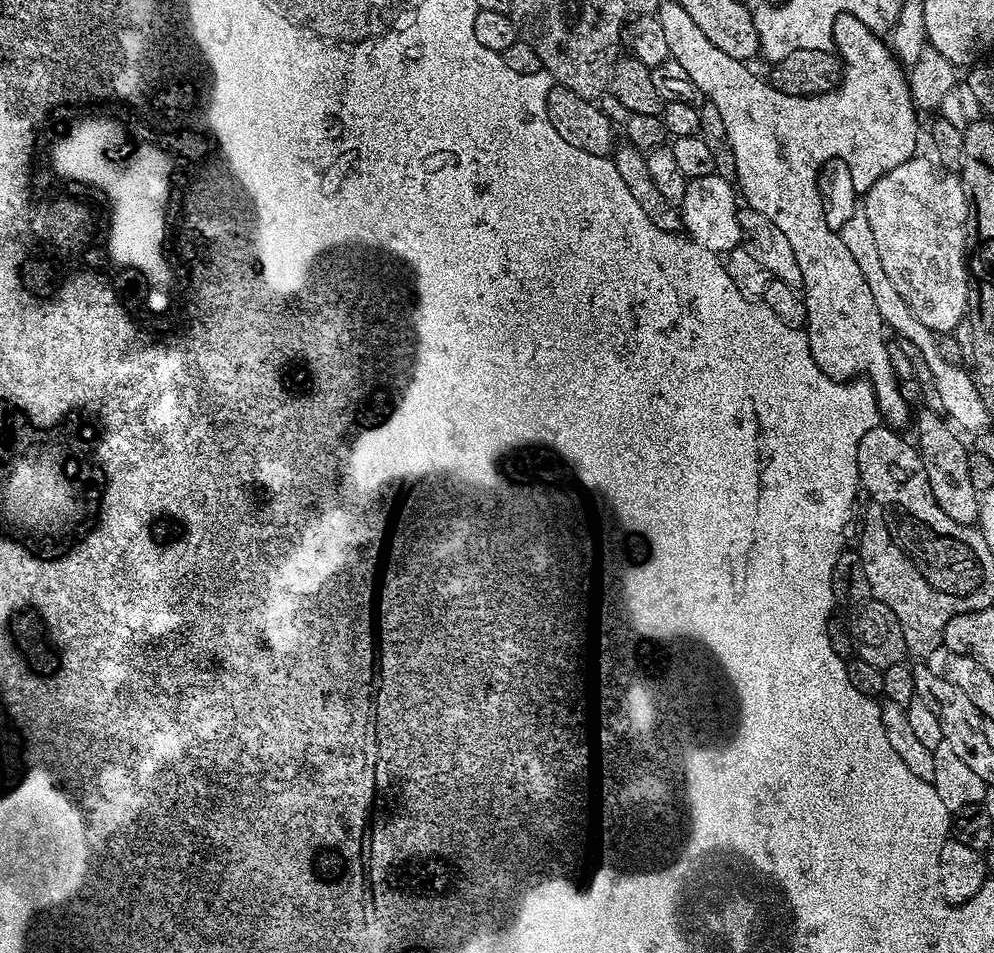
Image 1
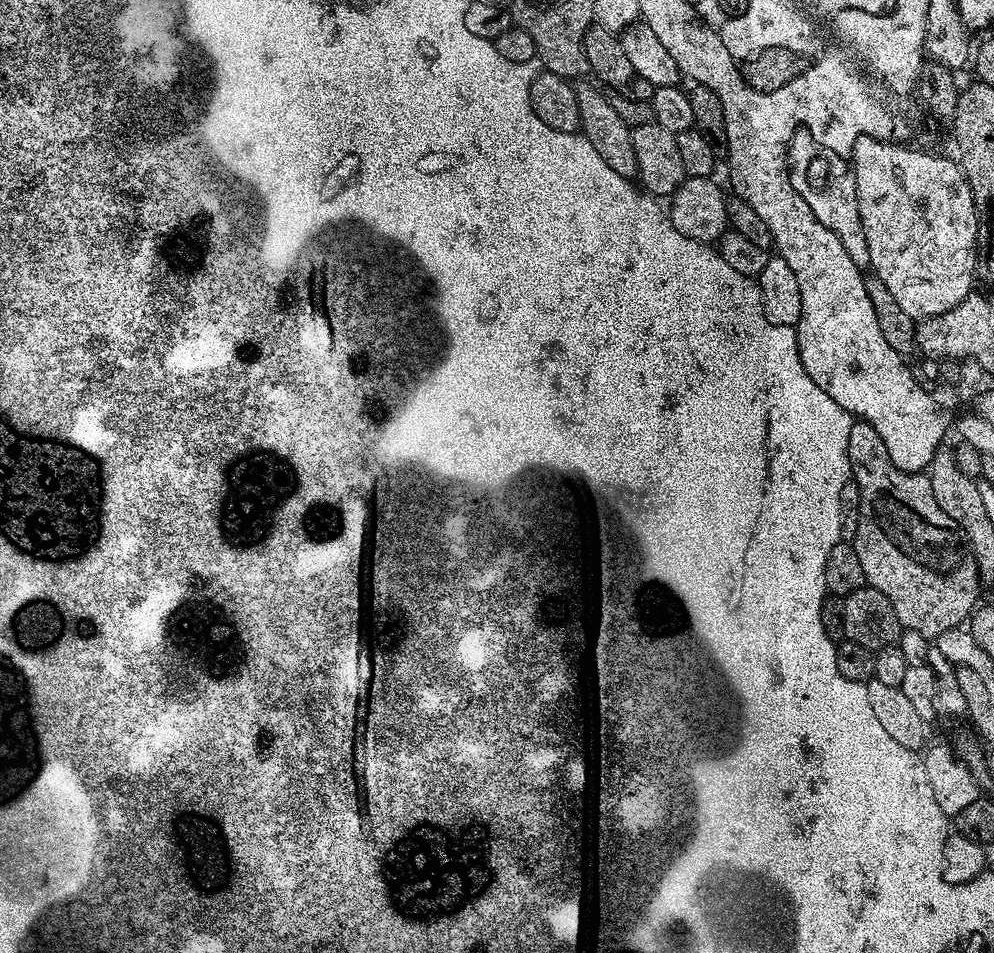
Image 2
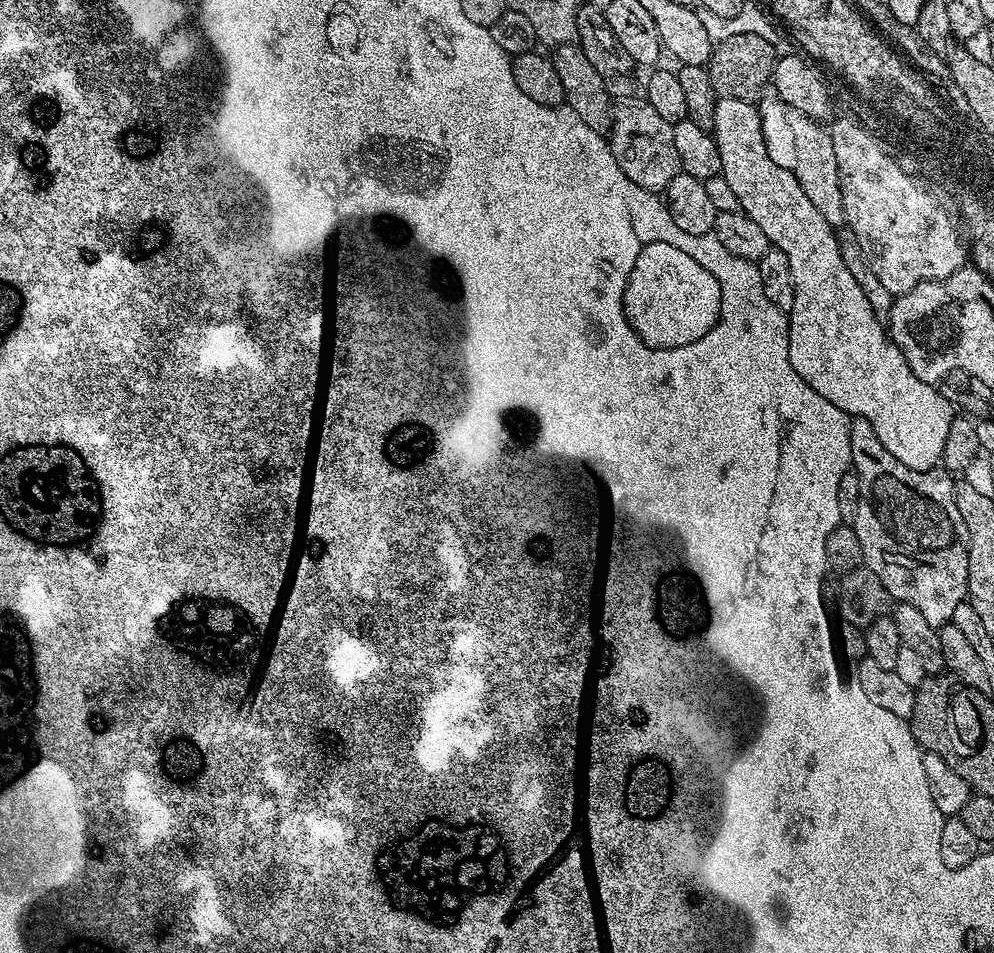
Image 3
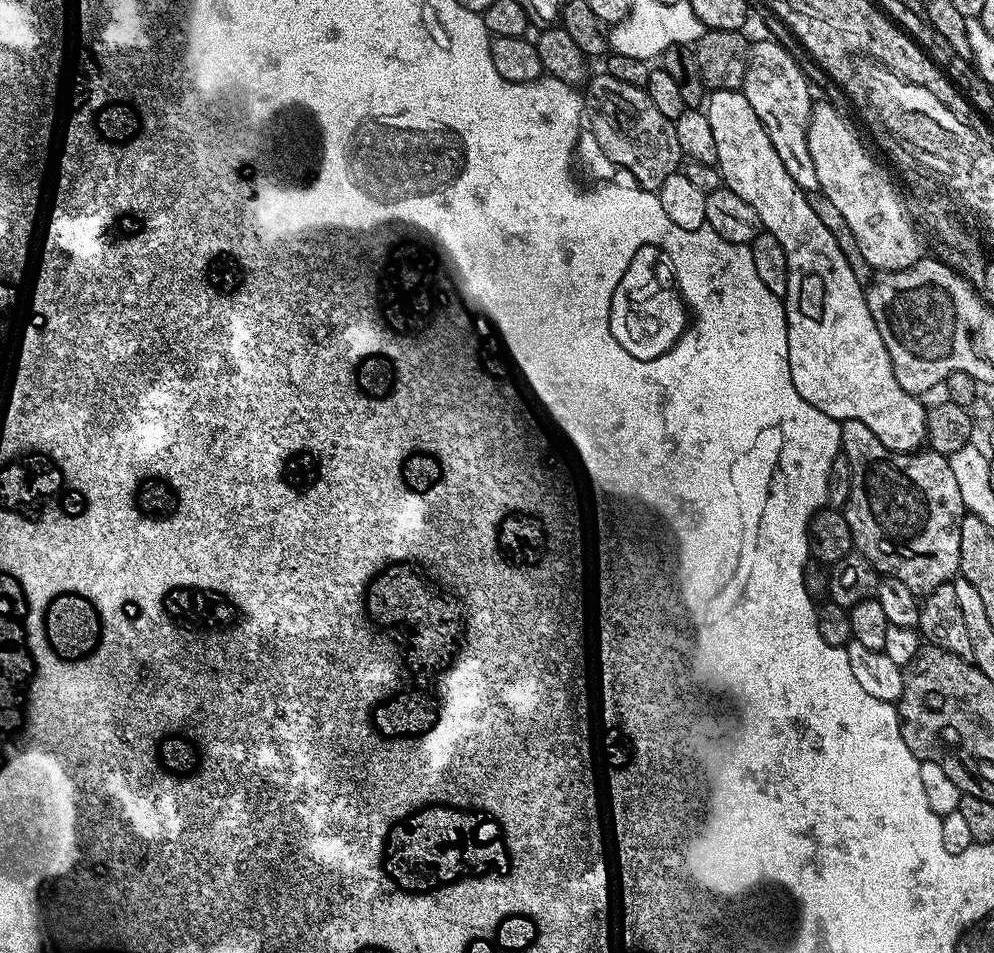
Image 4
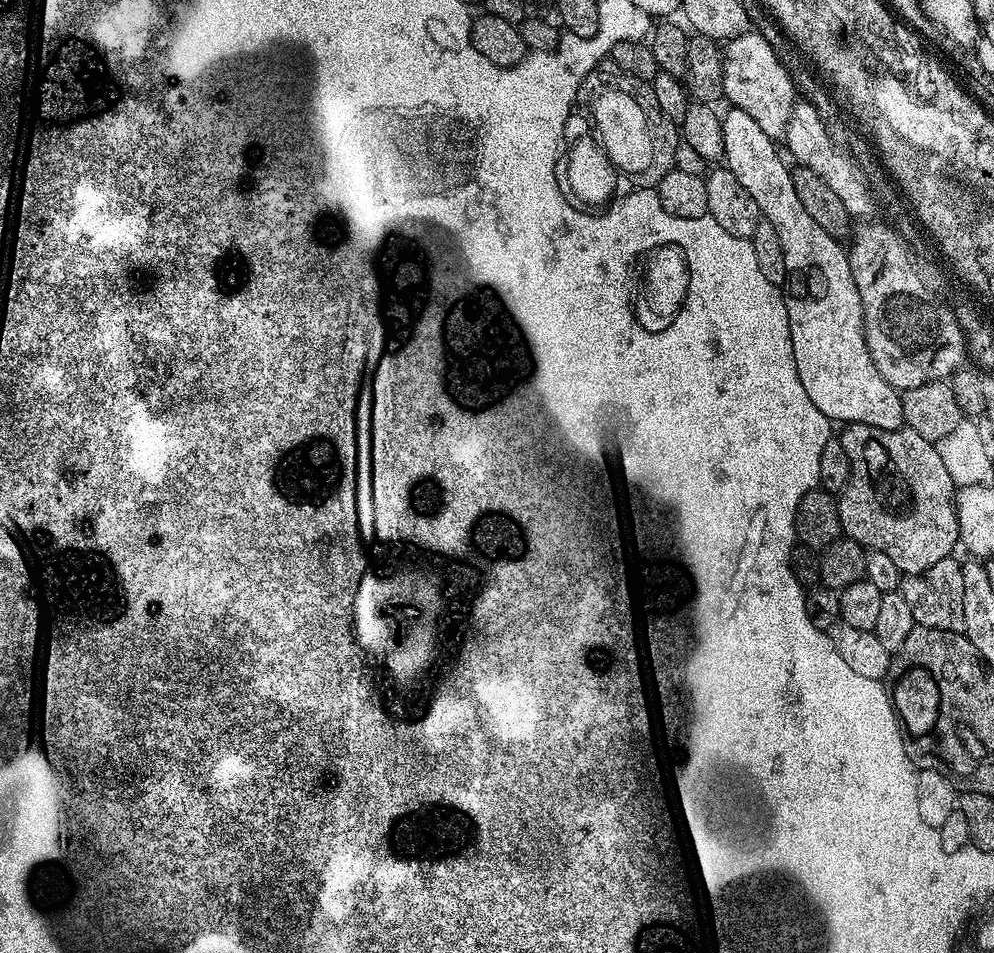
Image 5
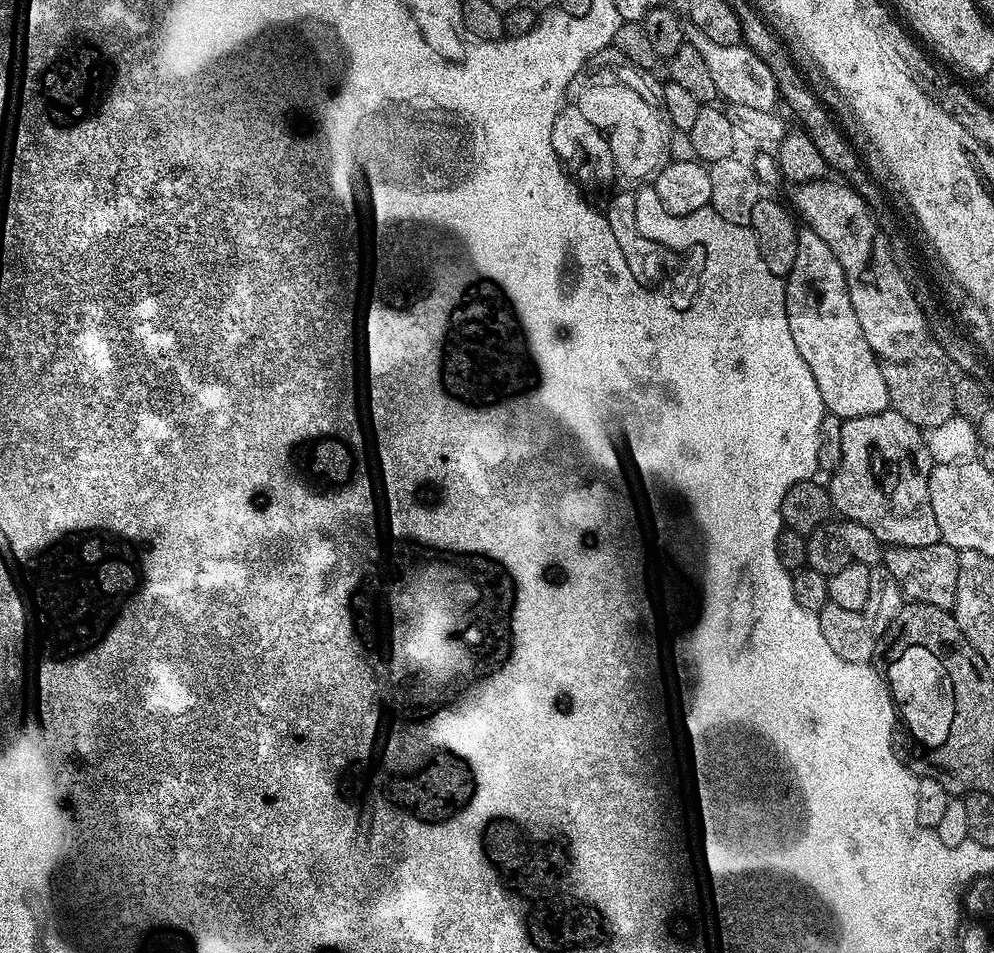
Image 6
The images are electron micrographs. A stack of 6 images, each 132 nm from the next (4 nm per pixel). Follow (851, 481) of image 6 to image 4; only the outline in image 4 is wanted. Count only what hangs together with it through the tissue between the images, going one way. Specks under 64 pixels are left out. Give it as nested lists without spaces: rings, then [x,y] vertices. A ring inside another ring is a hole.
[[[845,420],[839,425],[838,440],[843,455],[854,462],[850,498],[842,511],[850,526],[855,551],[866,557],[885,577],[906,582],[906,586],[910,586],[917,597],[929,596],[943,584],[949,583],[960,570],[962,518],[966,515],[966,509],[958,490],[958,481],[954,479],[954,470],[950,470],[948,457],[931,450],[890,450],[882,446],[870,426],[857,420]]]

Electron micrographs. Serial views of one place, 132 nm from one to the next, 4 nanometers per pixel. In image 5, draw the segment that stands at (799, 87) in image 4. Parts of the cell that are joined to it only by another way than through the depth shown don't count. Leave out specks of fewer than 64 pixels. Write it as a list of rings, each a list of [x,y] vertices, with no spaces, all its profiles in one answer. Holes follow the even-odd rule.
[[[750,30],[738,38],[727,41],[722,48],[724,65],[722,66],[723,99],[733,108],[742,110],[762,126],[763,132],[771,140],[784,140],[790,114],[794,110],[798,93],[792,75],[778,58],[774,46],[762,38],[762,34]]]

